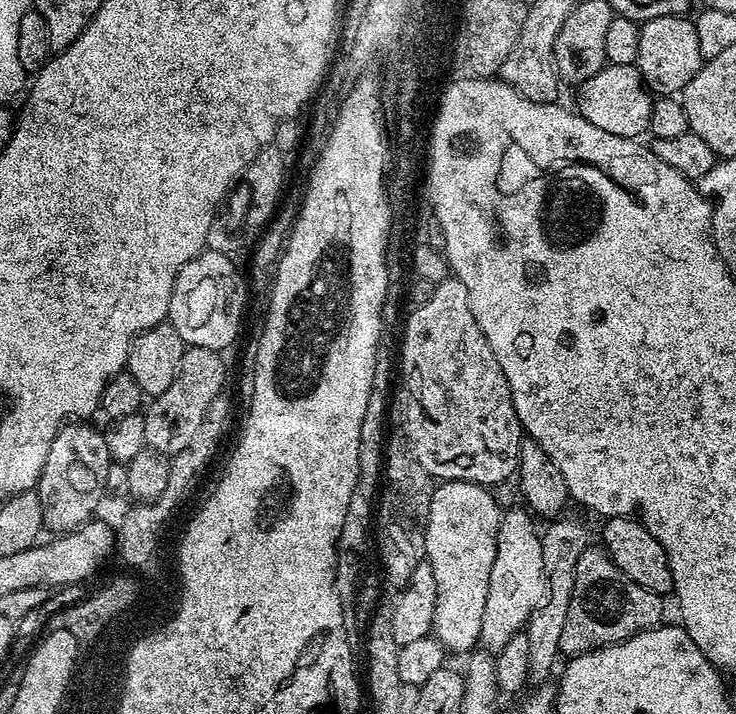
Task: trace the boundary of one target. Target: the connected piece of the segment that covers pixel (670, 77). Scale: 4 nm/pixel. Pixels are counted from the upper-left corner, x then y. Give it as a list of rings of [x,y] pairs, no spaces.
[[[667,16],[666,18],[650,18],[640,24],[640,33],[638,34],[638,58],[635,65],[640,70],[640,77],[645,85],[653,93],[660,96],[676,96],[683,93],[685,86],[698,74],[698,70],[705,61],[702,50],[698,46],[698,34],[696,25],[688,16]]]

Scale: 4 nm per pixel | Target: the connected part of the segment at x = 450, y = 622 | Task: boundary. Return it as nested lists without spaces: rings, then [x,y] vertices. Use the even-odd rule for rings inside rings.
[[[445,480],[432,490],[430,514],[426,526],[424,554],[430,570],[434,570],[434,582],[438,582],[438,602],[434,606],[432,632],[440,645],[449,653],[468,654],[480,644],[482,614],[486,611],[486,594],[490,590],[490,566],[496,557],[496,539],[502,508],[496,505],[489,489],[482,484],[471,484],[465,480]]]

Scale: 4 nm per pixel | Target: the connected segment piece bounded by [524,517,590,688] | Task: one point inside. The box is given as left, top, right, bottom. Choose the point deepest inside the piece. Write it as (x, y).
(543, 630)

